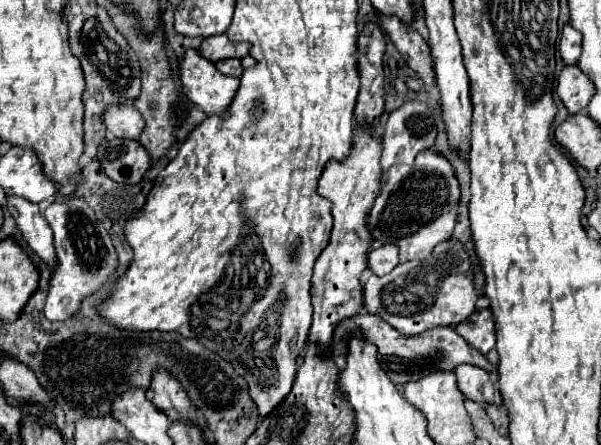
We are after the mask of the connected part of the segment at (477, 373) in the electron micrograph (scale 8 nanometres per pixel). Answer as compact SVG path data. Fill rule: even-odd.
M460 364L454 368L454 374L458 376L458 386L460 390L470 398L470 400L476 400L476 402L494 402L494 394L496 394L496 388L490 380L490 374L484 372L482 368L476 368L476 366L470 366L470 364Z

